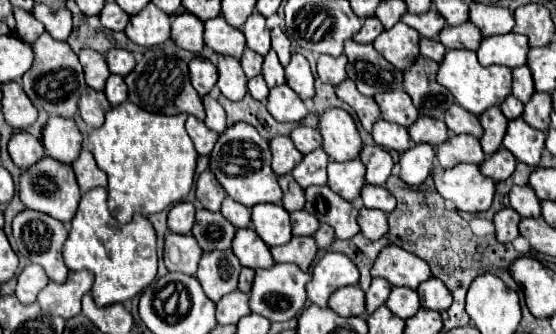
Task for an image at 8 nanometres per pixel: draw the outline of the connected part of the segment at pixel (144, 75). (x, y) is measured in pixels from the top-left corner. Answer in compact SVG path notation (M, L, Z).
M148 49L142 59L136 63L134 71L126 77L128 85L128 99L150 113L160 115L176 115L176 113L188 113L196 119L204 121L204 107L200 95L190 85L188 65L172 55L166 55L160 49Z

